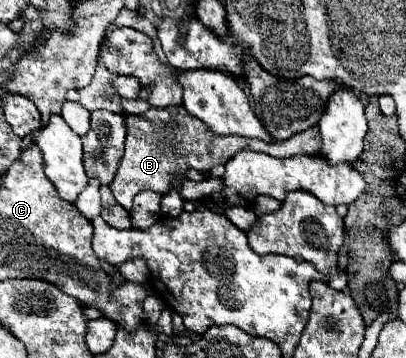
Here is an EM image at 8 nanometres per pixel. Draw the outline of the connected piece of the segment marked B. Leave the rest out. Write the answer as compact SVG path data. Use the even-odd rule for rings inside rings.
M182 104L166 106L166 108L150 108L146 114L120 112L120 116L126 122L126 152L120 160L120 168L114 180L110 182L110 190L118 200L118 204L124 206L124 210L128 212L132 212L132 202L138 192L154 190L164 196L172 190L174 178L180 182L178 192L184 200L198 200L212 192L218 192L218 188L222 188L220 180L210 178L204 182L192 182L188 180L186 172L190 168L198 172L208 172L214 166L226 164L240 150L250 148L254 152L264 152L276 158L290 158L296 154L314 156L320 152L320 144L322 144L318 128L300 132L298 136L292 136L290 140L284 140L284 142L262 142L262 140L250 140L242 136L218 136L202 120L192 116Z

